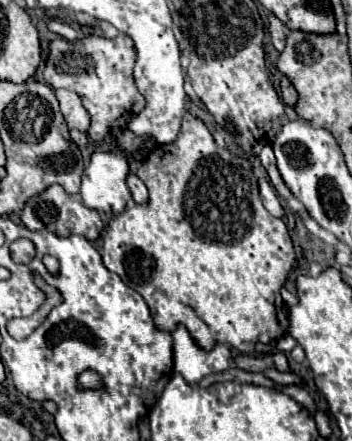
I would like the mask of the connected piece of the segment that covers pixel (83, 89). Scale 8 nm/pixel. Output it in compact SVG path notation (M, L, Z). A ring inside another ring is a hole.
M86 35L78 41L66 41L56 39L50 43L50 55L46 59L44 79L56 89L66 87L70 91L76 91L90 113L90 129L88 135L94 141L104 141L104 137L112 129L124 127L140 103L140 111L144 107L144 99L134 87L134 47L126 47L124 43L126 35L118 35L116 39L104 39L98 35Z

